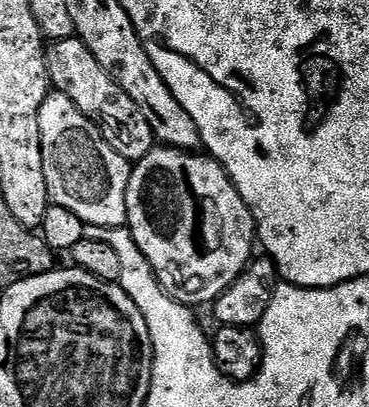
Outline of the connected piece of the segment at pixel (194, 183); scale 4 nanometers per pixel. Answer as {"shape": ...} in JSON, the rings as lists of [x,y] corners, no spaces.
{"shape":[[[161,146],[160,148],[150,150],[147,156],[143,156],[140,162],[132,167],[129,175],[129,183],[127,184],[125,217],[127,219],[127,229],[133,233],[135,244],[139,244],[143,256],[147,256],[147,260],[153,269],[153,275],[157,277],[159,284],[176,302],[183,302],[190,308],[197,308],[200,302],[206,302],[206,304],[216,302],[222,290],[248,267],[245,265],[248,264],[249,257],[253,254],[253,246],[255,250],[255,243],[257,242],[257,225],[255,224],[255,220],[251,216],[251,212],[247,208],[243,196],[239,196],[235,184],[229,179],[227,172],[221,165],[204,153],[175,150],[171,146]]]}

